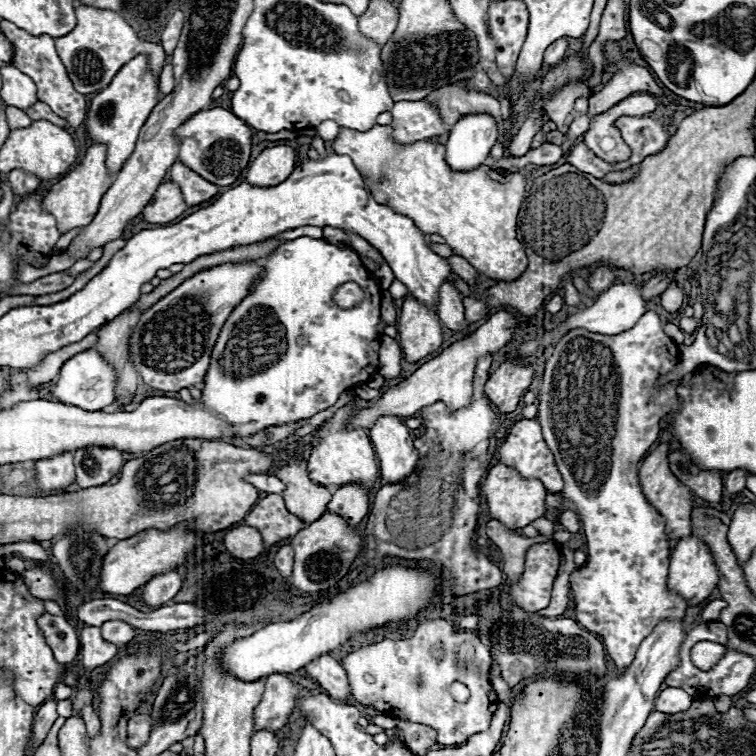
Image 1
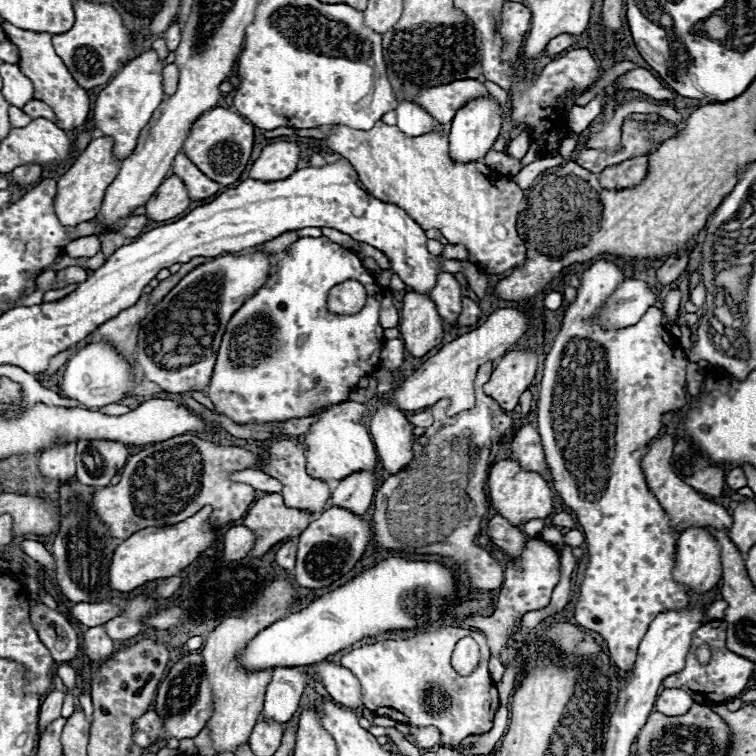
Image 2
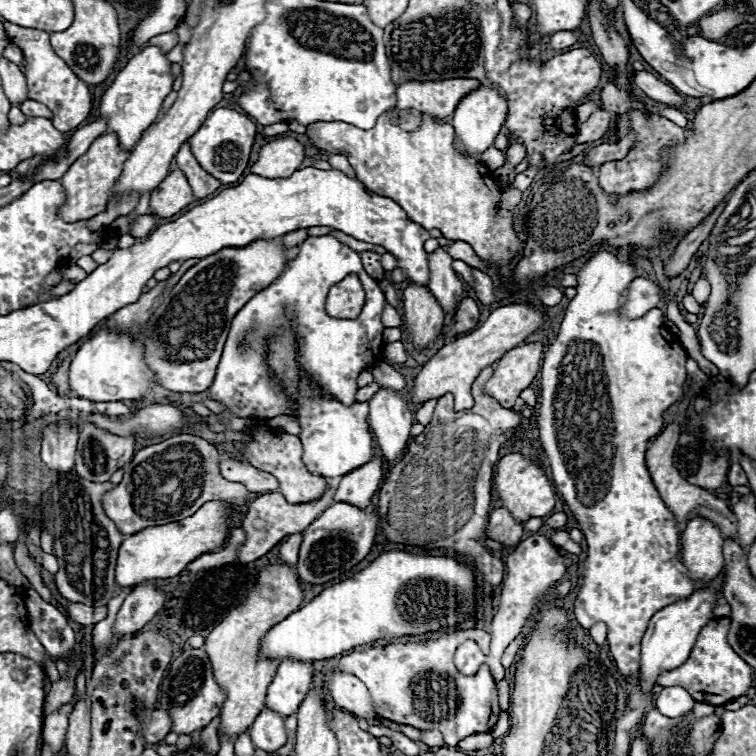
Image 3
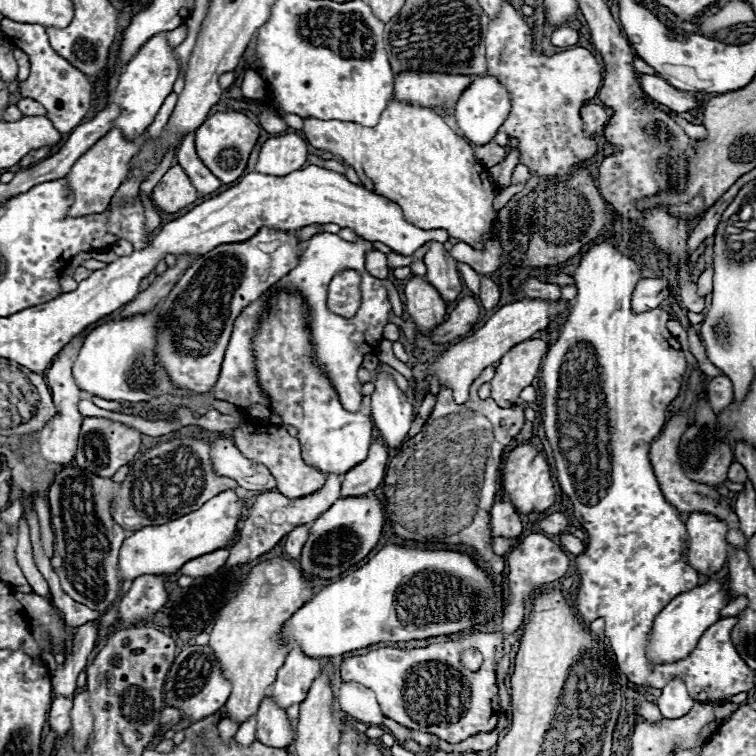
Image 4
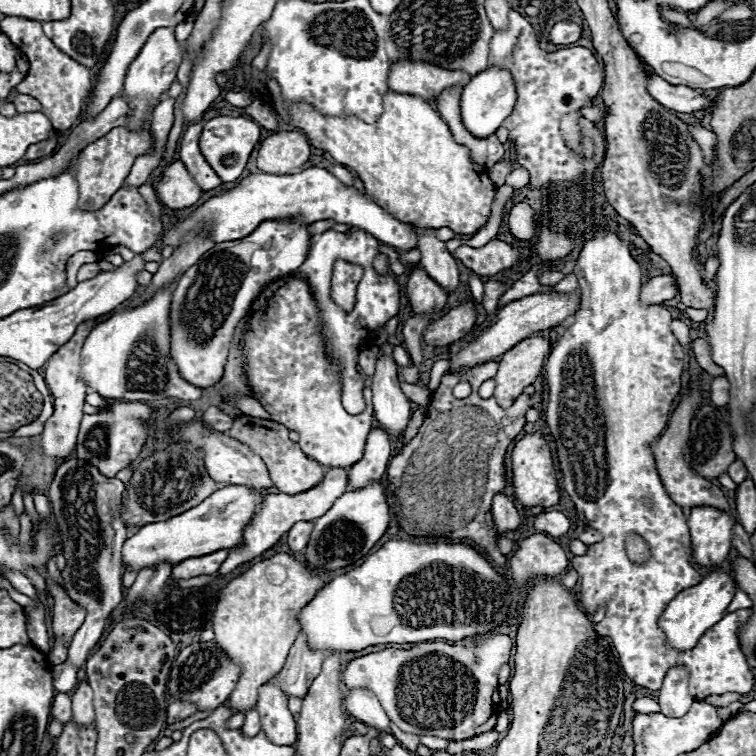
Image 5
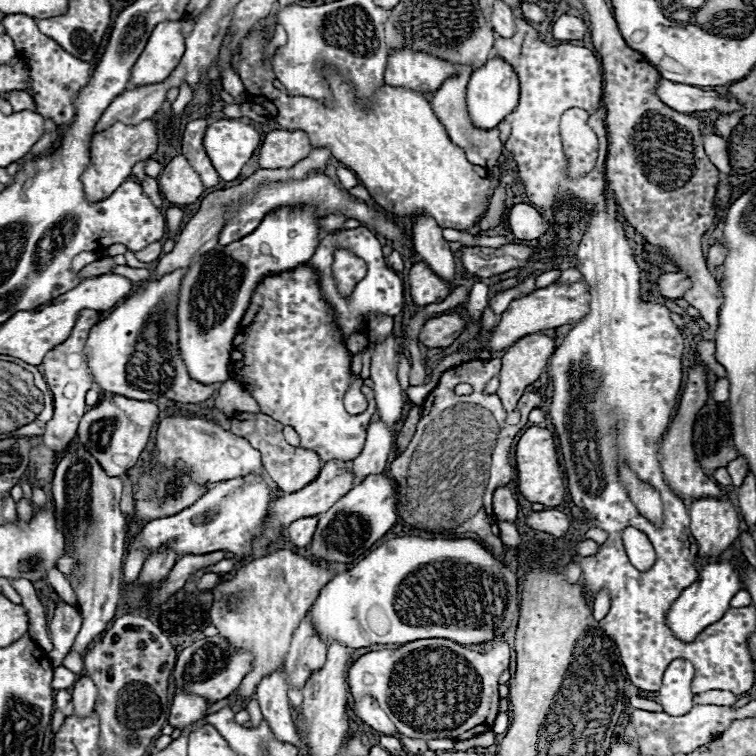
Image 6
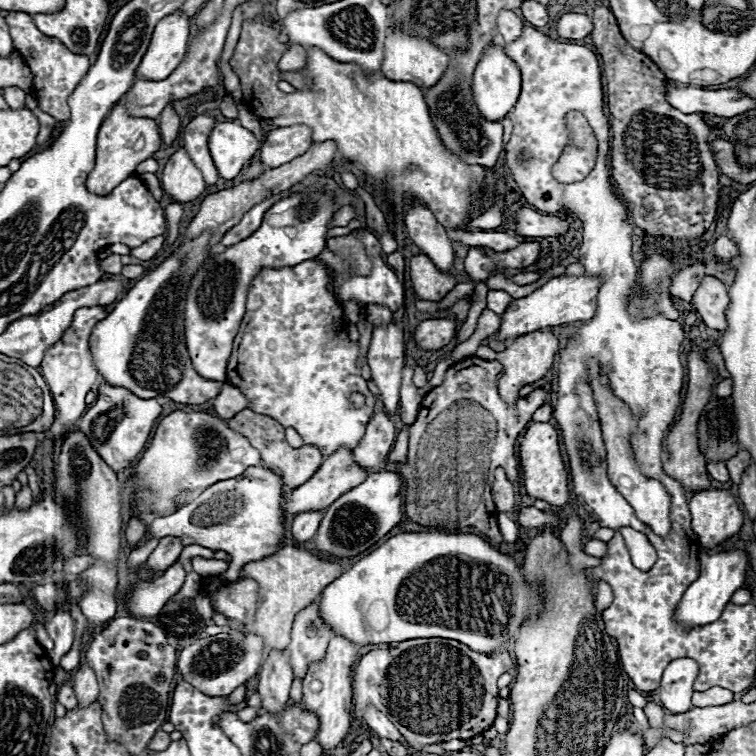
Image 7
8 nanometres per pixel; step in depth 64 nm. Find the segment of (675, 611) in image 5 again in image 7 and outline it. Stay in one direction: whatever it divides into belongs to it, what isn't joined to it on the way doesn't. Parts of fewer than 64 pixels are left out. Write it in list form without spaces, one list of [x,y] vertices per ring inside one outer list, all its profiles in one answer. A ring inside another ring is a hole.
[[[730,550],[730,552],[720,552],[710,556],[708,552],[700,552],[700,576],[698,580],[694,580],[682,600],[676,606],[674,612],[674,620],[682,626],[682,628],[698,628],[698,626],[706,626],[710,622],[716,622],[720,618],[720,614],[724,612],[726,604],[730,602],[732,594],[742,588],[744,584],[744,574],[746,574],[746,566],[748,566],[748,554],[744,550]]]

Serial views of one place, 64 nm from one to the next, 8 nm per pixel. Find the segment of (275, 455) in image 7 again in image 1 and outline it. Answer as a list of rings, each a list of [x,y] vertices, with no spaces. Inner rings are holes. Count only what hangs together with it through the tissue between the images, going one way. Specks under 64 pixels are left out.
[[[292,458],[274,468],[272,474],[286,484],[282,498],[286,500],[288,512],[298,516],[304,524],[316,522],[326,512],[326,504],[332,500],[332,492],[308,478],[304,458]]]

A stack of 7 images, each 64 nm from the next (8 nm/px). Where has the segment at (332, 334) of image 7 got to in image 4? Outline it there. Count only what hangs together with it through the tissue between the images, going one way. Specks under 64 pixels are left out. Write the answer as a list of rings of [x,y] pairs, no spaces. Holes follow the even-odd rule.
[[[282,292],[276,296],[272,310],[264,316],[254,338],[258,380],[272,400],[274,414],[280,416],[284,424],[298,428],[304,462],[324,474],[346,474],[352,466],[364,462],[372,444],[370,396],[364,396],[358,412],[342,408],[328,378],[322,376],[320,368],[312,362],[306,318],[308,310],[298,294]]]

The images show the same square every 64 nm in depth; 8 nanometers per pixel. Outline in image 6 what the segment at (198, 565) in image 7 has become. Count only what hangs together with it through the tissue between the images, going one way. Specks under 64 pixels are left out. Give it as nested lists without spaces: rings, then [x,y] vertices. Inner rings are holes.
[[[226,558],[226,560],[218,562],[218,564],[214,564],[214,566],[210,568],[210,572],[214,572],[214,574],[228,574],[228,572],[234,570],[236,562],[238,562],[238,558]]]

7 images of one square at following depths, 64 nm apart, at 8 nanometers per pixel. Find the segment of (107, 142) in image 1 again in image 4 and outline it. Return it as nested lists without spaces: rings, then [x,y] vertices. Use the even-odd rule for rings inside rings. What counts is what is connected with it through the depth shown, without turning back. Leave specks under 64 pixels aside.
[[[164,34],[150,38],[138,54],[126,64],[126,70],[118,78],[118,86],[108,96],[108,104],[120,108],[120,116],[114,120],[114,128],[122,130],[126,140],[140,138],[146,128],[154,122],[164,98],[172,92],[172,84],[178,78],[178,62],[174,58],[174,48],[168,46]]]

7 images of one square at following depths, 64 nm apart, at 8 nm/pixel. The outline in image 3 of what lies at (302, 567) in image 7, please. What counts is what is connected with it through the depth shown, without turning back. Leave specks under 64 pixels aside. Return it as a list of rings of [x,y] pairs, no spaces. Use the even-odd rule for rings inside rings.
[[[284,564],[266,566],[260,572],[254,588],[250,588],[248,596],[242,600],[242,604],[232,608],[222,618],[222,622],[214,626],[214,630],[206,636],[204,650],[210,658],[212,672],[218,686],[226,692],[226,700],[220,708],[218,734],[226,734],[232,742],[240,734],[244,734],[252,726],[256,716],[264,710],[266,688],[276,674],[278,662],[258,658],[260,640],[276,622],[282,622],[292,612],[296,612],[300,608],[302,598],[304,594],[300,582],[290,566]]]

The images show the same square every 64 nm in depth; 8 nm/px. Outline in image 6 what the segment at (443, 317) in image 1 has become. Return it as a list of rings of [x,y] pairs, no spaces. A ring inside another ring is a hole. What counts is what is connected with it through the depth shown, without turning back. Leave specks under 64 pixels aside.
[[[416,216],[410,220],[414,250],[428,268],[444,282],[454,282],[456,266],[448,242],[442,238],[442,228],[428,216]]]

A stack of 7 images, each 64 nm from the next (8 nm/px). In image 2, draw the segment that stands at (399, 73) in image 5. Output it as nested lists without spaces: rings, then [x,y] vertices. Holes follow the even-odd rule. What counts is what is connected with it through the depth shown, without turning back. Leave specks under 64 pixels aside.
[[[456,80],[452,84],[436,86],[422,90],[416,104],[424,106],[440,124],[450,124],[460,108],[464,108],[470,100],[486,98],[488,90],[478,80]]]

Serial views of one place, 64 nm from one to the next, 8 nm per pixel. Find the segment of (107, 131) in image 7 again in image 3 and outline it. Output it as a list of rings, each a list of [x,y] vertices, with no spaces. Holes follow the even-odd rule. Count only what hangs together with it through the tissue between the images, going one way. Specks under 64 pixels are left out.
[[[102,134],[98,136],[92,146],[88,148],[86,154],[82,154],[70,168],[68,172],[60,178],[62,188],[64,188],[64,204],[60,206],[60,216],[64,222],[78,222],[78,220],[88,220],[100,212],[106,210],[110,190],[120,178],[120,170],[124,166],[124,158],[128,158],[130,152],[124,152],[118,146],[116,134]]]

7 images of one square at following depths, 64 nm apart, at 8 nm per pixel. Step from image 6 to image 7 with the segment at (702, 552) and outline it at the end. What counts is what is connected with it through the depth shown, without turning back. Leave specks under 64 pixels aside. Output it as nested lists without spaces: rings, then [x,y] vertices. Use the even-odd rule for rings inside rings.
[[[704,490],[690,498],[692,530],[702,548],[710,550],[734,536],[744,520],[736,498],[728,490]]]

